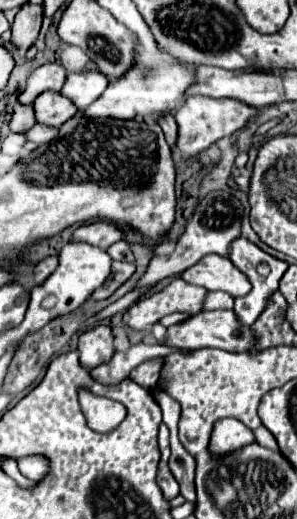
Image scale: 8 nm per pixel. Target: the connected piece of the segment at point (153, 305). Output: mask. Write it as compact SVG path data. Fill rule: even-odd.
M174 278L162 290L136 300L126 310L124 324L134 330L142 330L150 324L156 324L162 316L168 316L174 312L196 314L202 310L206 296L208 296L208 290L200 286L192 286L182 278Z

